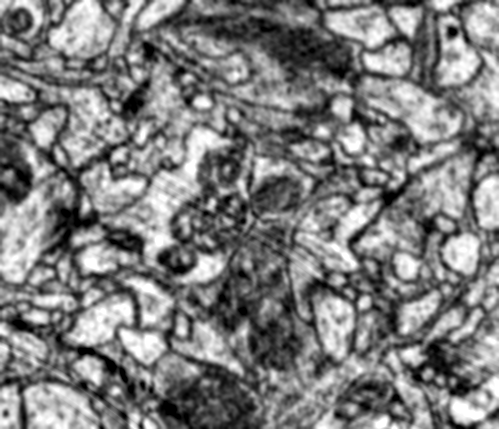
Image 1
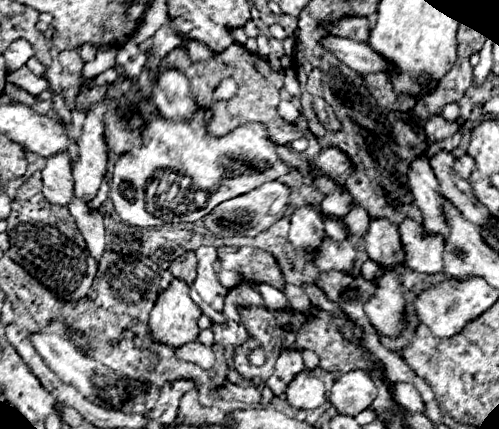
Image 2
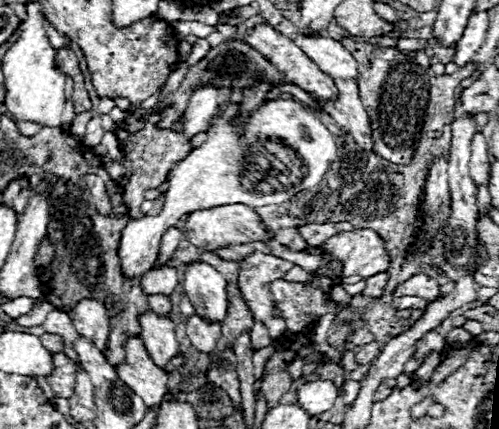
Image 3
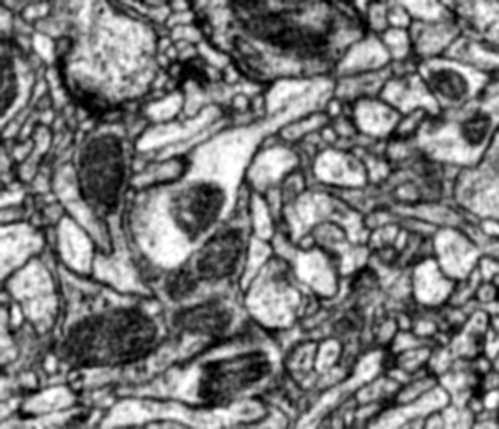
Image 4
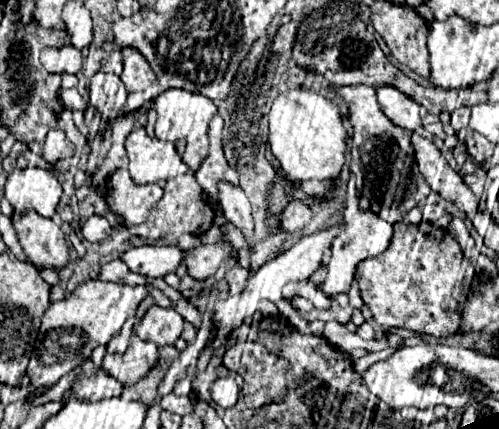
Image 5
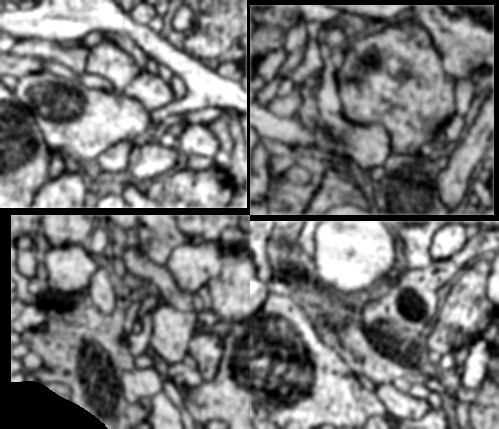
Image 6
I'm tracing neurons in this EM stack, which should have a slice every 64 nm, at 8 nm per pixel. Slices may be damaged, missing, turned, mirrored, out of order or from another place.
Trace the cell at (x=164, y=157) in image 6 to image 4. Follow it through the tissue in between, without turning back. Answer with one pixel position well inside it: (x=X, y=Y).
(x=339, y=169)

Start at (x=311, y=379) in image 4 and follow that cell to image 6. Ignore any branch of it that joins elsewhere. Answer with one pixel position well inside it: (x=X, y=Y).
(x=206, y=349)

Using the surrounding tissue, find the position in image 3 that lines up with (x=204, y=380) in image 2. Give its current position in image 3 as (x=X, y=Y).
(x=396, y=303)

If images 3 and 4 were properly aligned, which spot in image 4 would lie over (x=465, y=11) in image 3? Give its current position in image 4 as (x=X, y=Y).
(x=13, y=397)

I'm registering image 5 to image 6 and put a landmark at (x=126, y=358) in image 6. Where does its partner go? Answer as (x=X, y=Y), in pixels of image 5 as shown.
(x=54, y=87)

